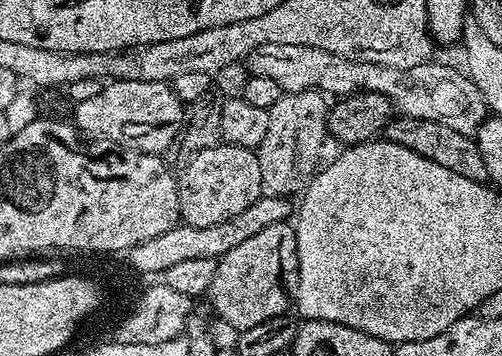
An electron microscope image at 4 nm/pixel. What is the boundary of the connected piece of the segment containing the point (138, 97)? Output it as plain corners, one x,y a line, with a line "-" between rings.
114,81
102,84
99,95
91,99
83,99
76,102
77,109
71,116
74,126
82,134
92,138
108,141
112,145
121,145
124,149
134,149
140,153
164,154
164,149
178,140
183,129
183,122
187,113
181,104
181,100
173,93
172,84
163,81

